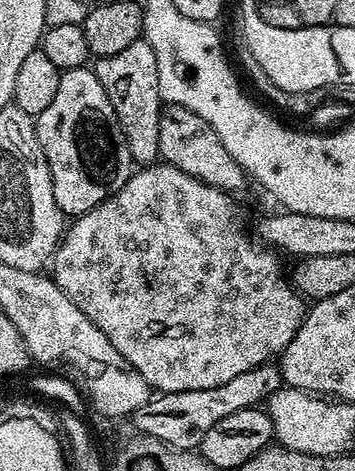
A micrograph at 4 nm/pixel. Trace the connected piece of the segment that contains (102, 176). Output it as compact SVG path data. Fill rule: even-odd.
M84 66L60 72L57 95L35 120L35 133L41 142L41 150L49 162L53 198L64 217L74 218L93 210L102 200L121 190L125 182L129 182L133 161L129 154L129 146L125 142L125 134L117 122L113 102L109 102L109 94L105 94L105 86L101 86L97 74L90 67Z

